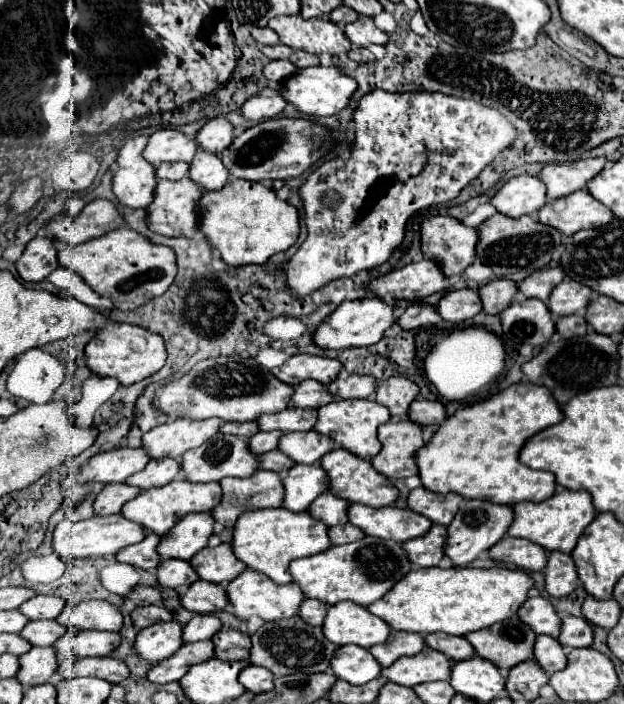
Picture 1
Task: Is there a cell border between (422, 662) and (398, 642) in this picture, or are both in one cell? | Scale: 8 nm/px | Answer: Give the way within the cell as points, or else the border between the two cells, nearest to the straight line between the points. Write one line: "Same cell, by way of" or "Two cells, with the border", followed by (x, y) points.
Two cells, with the border (382, 668), (390, 667), (399, 657), (416, 655), (426, 646)

